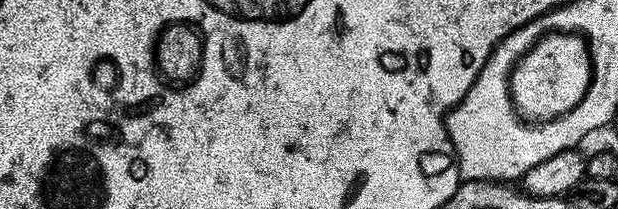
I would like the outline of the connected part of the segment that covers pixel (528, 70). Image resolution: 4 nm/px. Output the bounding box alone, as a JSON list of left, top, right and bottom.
[510,32,590,122]

